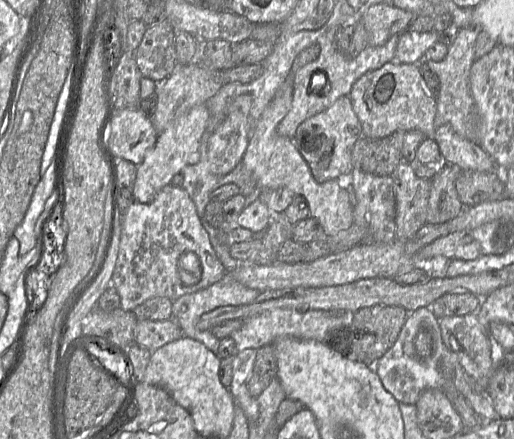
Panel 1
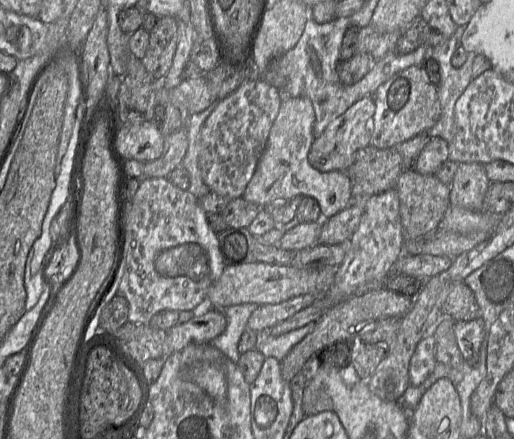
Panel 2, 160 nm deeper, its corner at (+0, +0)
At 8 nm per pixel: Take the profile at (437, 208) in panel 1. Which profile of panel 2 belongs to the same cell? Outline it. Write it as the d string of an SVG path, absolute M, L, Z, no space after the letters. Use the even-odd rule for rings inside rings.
M460 163L449 186L450 206L458 206L470 211L484 211L483 201L491 181L484 165Z

